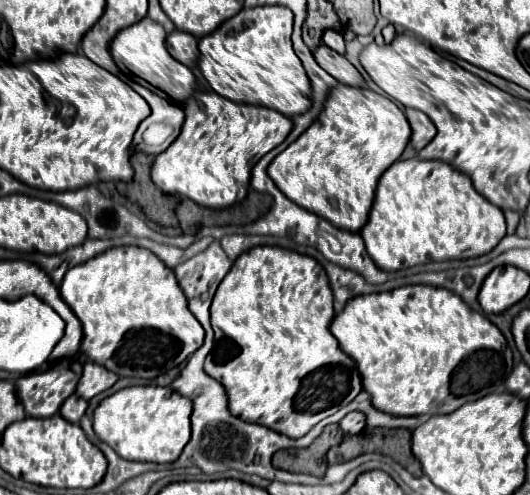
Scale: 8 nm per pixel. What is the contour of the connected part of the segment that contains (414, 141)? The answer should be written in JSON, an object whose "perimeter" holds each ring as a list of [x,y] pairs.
{"perimeter":[[[405,109],[405,115],[407,115],[409,125],[411,125],[411,131],[413,131],[409,143],[419,151],[419,149],[423,149],[431,141],[431,137],[437,133],[437,129],[431,123],[431,119],[425,113],[421,113],[421,111]]]}

